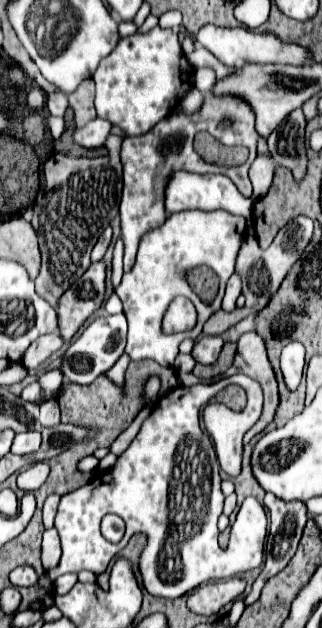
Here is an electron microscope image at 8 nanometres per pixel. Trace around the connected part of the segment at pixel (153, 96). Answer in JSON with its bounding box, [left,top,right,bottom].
[94,28,194,136]

